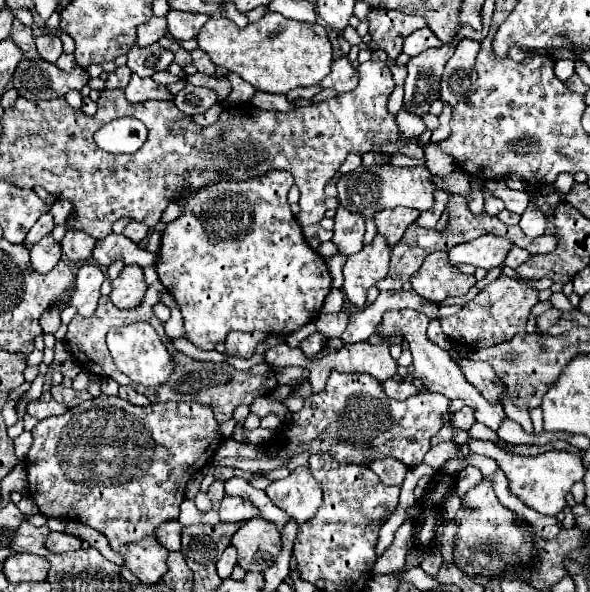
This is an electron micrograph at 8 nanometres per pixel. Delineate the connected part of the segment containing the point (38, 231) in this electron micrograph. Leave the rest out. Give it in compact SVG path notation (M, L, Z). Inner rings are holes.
M44 214L32 228L30 228L30 232L28 232L28 236L26 236L26 244L28 246L32 246L32 244L36 244L38 240L42 240L46 234L50 234L54 230L54 218L52 218L52 214Z

